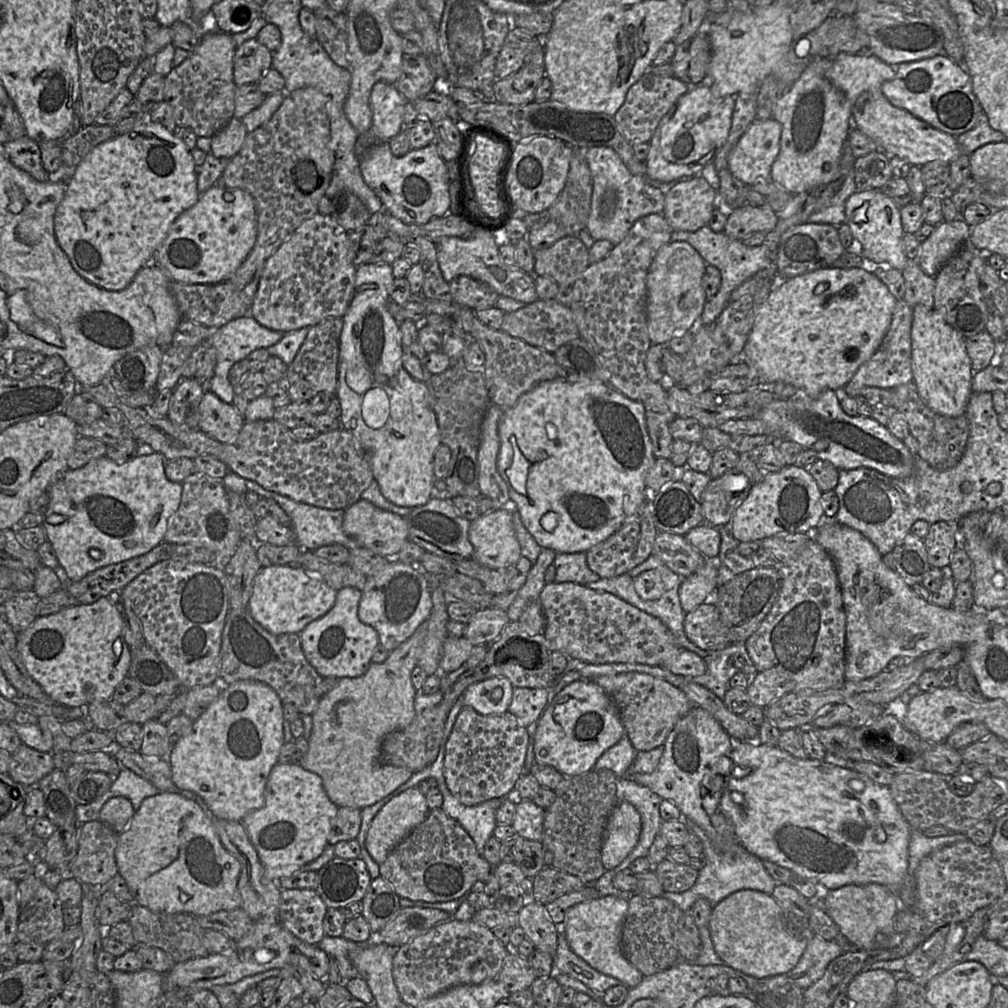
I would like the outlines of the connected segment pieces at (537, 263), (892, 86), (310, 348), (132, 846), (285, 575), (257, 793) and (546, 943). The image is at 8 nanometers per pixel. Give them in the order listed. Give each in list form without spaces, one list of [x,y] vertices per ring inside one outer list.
[[[567,235],[550,247],[534,252],[534,275],[550,277],[559,286],[572,286],[589,265],[589,249],[577,236]]]
[[[946,54],[899,64],[895,78],[882,84],[882,92],[893,106],[907,110],[932,127],[956,137],[974,128],[983,111],[973,92],[970,74]]]
[[[328,317],[308,330],[308,334],[288,365],[286,378],[289,382],[288,395],[291,402],[311,400],[319,392],[335,396],[338,385],[338,361],[343,318]]]
[[[160,792],[145,798],[127,828],[118,834],[115,849],[118,873],[124,878],[134,903],[156,913],[186,913],[205,916],[241,906],[237,885],[239,861],[222,845],[212,820],[196,801],[175,792]]]
[[[289,565],[262,567],[253,581],[253,592],[247,608],[252,618],[274,635],[301,633],[312,621],[329,612],[336,601],[337,591],[320,575],[308,575]]]
[[[241,680],[228,685],[215,701],[193,721],[189,733],[179,739],[170,751],[172,781],[180,790],[188,790],[203,799],[214,816],[241,822],[249,812],[264,804],[264,791],[272,768],[285,743],[283,732],[283,704],[269,685]]]
[[[529,903],[523,905],[517,914],[519,926],[525,931],[526,938],[534,944],[535,949],[551,954],[554,959],[558,946],[558,932],[545,905]]]

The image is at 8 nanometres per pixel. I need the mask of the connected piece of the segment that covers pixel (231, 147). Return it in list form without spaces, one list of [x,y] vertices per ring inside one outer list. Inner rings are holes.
[[[232,117],[211,137],[210,153],[216,158],[231,159],[240,151],[247,134],[241,119]]]

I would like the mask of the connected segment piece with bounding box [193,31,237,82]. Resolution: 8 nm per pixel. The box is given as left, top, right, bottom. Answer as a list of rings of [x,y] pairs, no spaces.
[[[217,32],[205,35],[199,40],[194,54],[209,61],[219,74],[219,79],[233,82],[234,54],[237,46],[232,34]]]

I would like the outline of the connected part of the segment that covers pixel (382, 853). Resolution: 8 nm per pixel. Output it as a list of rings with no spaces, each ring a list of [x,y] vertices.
[[[411,787],[389,800],[375,815],[366,834],[365,846],[371,857],[383,863],[388,854],[423,820],[430,808],[417,787]]]

